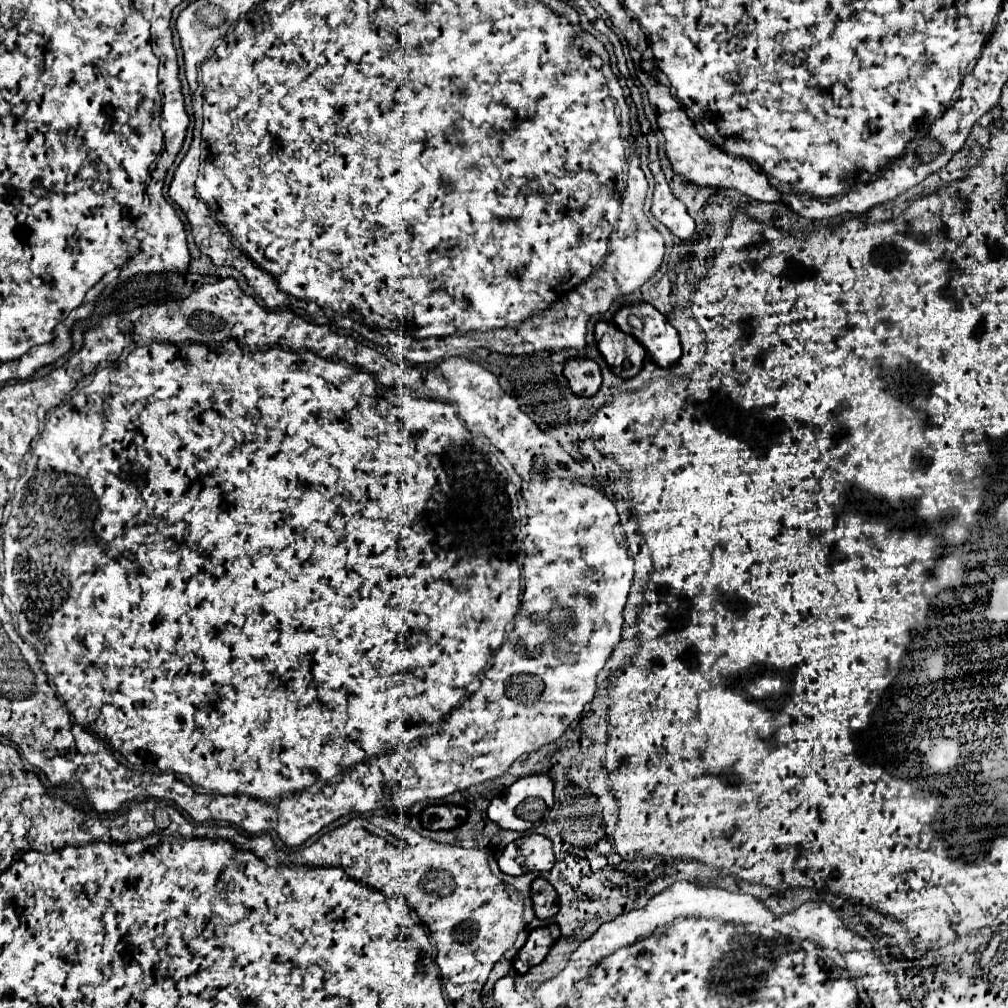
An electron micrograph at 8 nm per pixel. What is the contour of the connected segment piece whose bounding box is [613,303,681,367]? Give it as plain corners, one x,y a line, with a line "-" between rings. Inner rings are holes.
649,303
625,305
615,313
613,321
619,325
621,331
635,335
639,343
649,351
653,361
659,363
661,367
673,365
681,357
681,341
679,341
677,329
653,305
-
629,315
635,315
641,321
643,325
641,331
629,325
627,321

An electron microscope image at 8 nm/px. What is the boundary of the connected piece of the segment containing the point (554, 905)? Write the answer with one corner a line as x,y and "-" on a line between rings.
535,879
531,885
531,899
535,905
535,915
539,919
555,917
559,911
559,897
553,885
545,879

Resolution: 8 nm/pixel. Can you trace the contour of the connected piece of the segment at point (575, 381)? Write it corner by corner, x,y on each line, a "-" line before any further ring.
571,357
563,373
579,397
593,397
601,387
599,365
587,357

